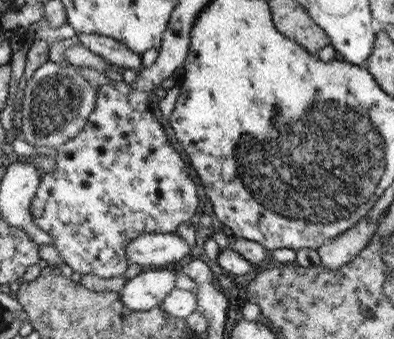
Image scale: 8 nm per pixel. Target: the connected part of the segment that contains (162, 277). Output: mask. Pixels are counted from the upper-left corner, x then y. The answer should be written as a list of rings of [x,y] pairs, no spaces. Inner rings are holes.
[[[144,269],[126,280],[118,293],[124,307],[132,311],[156,308],[168,292],[175,287],[176,272],[167,269]]]

